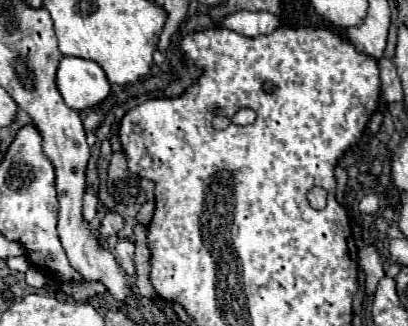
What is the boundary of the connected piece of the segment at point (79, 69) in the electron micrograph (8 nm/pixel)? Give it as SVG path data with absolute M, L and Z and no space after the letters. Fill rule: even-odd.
M68 55L60 59L56 87L64 103L76 111L98 105L110 93L110 83L98 63Z

